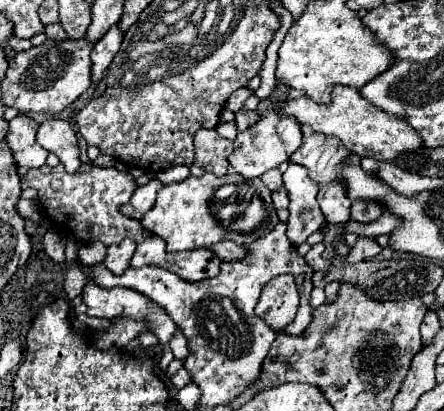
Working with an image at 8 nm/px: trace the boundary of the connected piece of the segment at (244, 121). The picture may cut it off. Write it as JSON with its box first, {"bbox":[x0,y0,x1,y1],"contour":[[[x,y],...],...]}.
{"bbox":[236,110,258,132],"contour":[[[240,110],[240,112],[236,112],[236,126],[238,126],[238,132],[242,132],[242,130],[246,130],[248,126],[252,126],[252,122],[256,122],[256,118],[258,118],[258,112],[256,110]]]}

